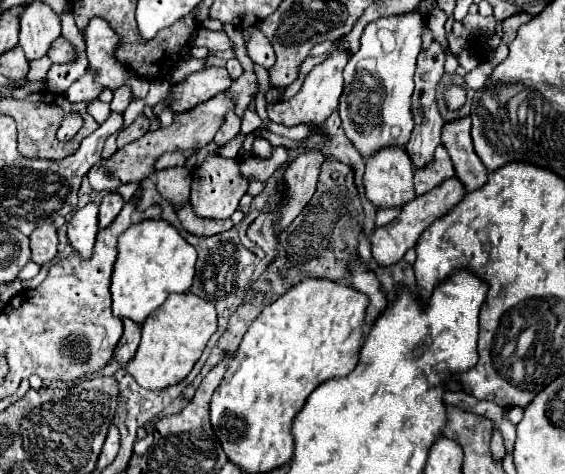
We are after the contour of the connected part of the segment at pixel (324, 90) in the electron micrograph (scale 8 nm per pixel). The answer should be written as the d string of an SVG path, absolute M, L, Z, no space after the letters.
M337 42L337 46L333 48L333 52L317 66L313 66L313 70L307 74L303 88L299 90L297 96L293 96L287 102L275 102L275 104L267 104L267 116L273 122L279 122L283 126L297 126L297 124L323 124L331 112L337 110L339 98L343 94L343 68L349 62L351 52L345 48L343 42Z

